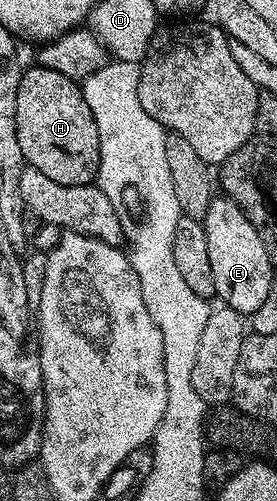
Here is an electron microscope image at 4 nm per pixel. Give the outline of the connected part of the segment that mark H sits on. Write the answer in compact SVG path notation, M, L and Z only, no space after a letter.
M35 64L27 68L20 79L20 91L16 91L16 139L20 139L20 151L23 162L29 168L41 171L43 175L48 175L48 179L56 179L56 183L65 185L92 185L98 180L98 168L100 167L100 135L96 131L96 119L92 119L92 111L82 94L81 84L73 81L58 71L48 70L44 66Z

